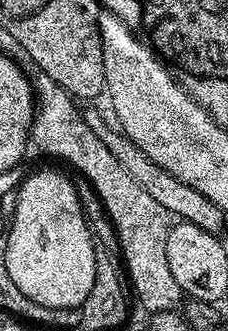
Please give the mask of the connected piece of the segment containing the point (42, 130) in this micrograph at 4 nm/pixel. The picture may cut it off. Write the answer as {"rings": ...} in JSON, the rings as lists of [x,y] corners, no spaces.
{"rings":[[[38,70],[32,72],[31,82],[35,94],[32,146],[37,146],[53,159],[70,163],[80,178],[91,181],[107,217],[113,223],[121,246],[121,262],[130,288],[135,291],[134,298],[139,301],[138,306],[151,315],[176,310],[185,294],[172,276],[171,264],[167,261],[167,233],[171,226],[169,212],[115,159],[115,154],[87,125],[78,100],[69,95],[63,85],[51,81],[47,73]]]}

